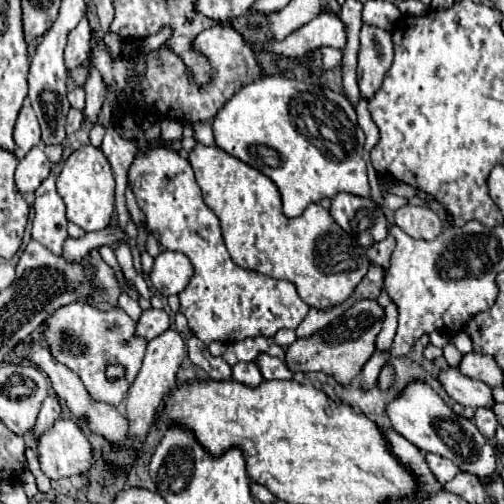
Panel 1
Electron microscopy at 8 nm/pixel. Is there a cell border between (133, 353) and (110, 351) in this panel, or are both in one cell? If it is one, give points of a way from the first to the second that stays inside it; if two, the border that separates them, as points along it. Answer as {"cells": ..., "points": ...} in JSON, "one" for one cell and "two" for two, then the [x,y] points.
{"cells":"one","points":[[122,351]]}

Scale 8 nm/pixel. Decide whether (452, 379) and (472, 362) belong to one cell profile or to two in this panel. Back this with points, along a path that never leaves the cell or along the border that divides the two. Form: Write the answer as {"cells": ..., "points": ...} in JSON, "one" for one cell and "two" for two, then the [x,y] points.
{"cells":"two","points":[[458,368],[465,377],[478,379],[492,388]]}

